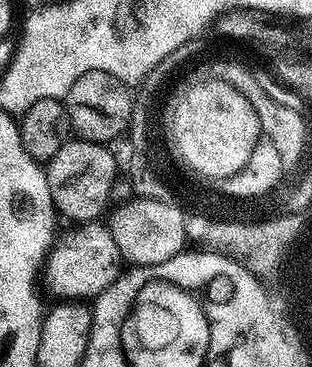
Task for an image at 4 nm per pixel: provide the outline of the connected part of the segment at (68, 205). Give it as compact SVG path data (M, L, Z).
M78 137L68 138L67 142L61 145L61 149L57 149L57 153L53 153L53 157L48 159L45 164L47 172L47 184L49 185L49 193L51 200L55 206L56 212L60 216L63 215L75 225L96 222L100 218L99 214L108 210L111 203L111 189L113 181L117 174L117 162L110 146L102 143L94 143L88 139Z

